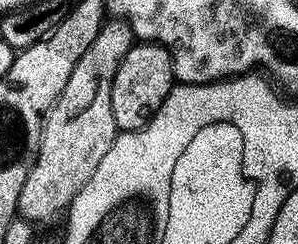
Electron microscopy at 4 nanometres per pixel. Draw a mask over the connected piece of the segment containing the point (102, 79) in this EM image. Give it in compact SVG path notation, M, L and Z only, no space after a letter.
M122 18L106 20L87 52L79 56L67 88L63 88L49 113L44 115L37 159L31 172L27 172L17 205L18 215L29 223L45 222L68 208L83 184L91 180L95 168L99 168L99 160L107 156L107 148L111 148L119 133L111 112L111 84L115 72L119 72L119 64L123 64L123 56L127 56L134 44L131 28Z

